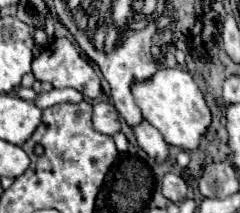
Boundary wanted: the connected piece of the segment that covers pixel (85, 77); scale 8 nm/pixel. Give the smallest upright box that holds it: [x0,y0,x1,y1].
[32,37,102,99]

